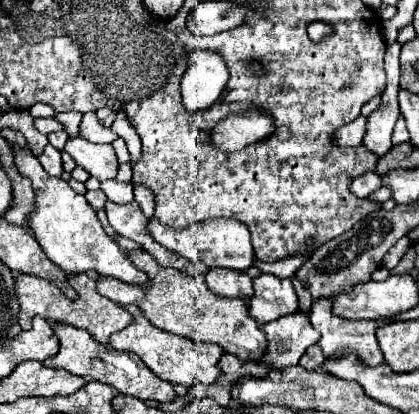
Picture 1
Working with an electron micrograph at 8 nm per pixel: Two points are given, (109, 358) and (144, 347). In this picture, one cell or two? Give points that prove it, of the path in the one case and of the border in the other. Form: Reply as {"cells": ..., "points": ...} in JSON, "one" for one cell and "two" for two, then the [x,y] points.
{"cells":"two","points":[[108,345],[120,352],[134,352],[158,378],[174,385]]}

